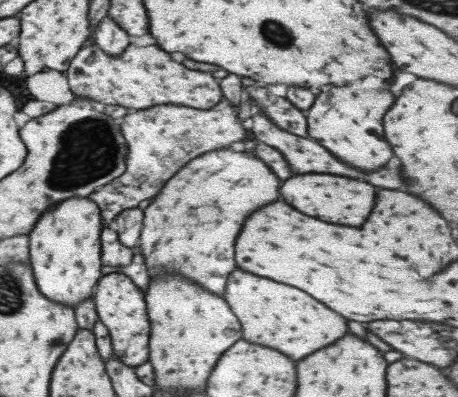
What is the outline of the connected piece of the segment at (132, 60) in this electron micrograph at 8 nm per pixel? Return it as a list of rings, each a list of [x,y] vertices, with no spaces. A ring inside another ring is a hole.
[[[95,43],[81,47],[65,71],[69,90],[99,106],[117,105],[143,110],[158,104],[178,104],[196,109],[210,109],[222,97],[218,79],[210,73],[189,70],[169,58],[157,46],[128,45],[117,55],[106,55]]]

